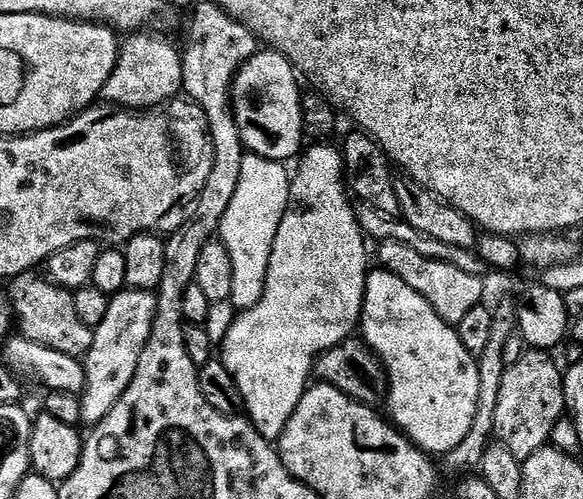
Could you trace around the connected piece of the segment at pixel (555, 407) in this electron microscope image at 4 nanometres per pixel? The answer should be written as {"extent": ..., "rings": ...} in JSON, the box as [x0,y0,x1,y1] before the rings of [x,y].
{"extent":[494,349,565,459],"rings":[[[525,349],[518,364],[507,367],[501,378],[497,407],[494,409],[494,438],[502,443],[518,459],[534,456],[543,446],[549,445],[554,424],[565,417],[565,371],[560,370],[553,355],[546,350]]]}

